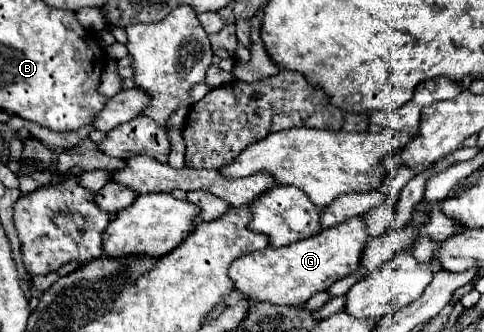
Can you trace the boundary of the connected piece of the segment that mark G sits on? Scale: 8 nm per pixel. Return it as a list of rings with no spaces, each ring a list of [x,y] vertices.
[[[348,218],[338,226],[326,228],[310,238],[304,238],[296,244],[282,246],[278,250],[264,248],[252,252],[248,256],[236,258],[230,268],[230,278],[234,282],[234,290],[238,290],[244,298],[252,302],[272,302],[276,306],[300,306],[316,292],[324,292],[336,282],[358,268],[358,260],[362,256],[364,244],[368,242],[368,234],[364,222],[360,218]]]

